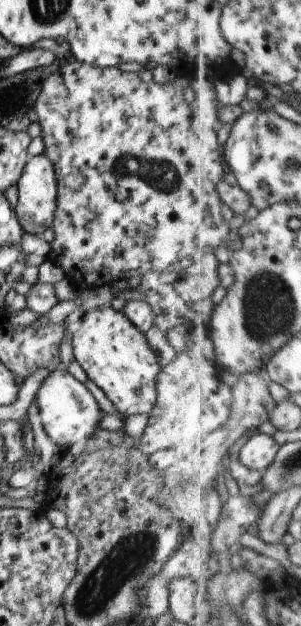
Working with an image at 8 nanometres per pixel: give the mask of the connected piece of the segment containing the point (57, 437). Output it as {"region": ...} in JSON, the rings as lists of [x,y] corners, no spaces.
{"region":[[[62,367],[41,381],[34,399],[45,435],[56,445],[65,448],[88,439],[99,428],[97,422],[103,417],[91,393]]]}

